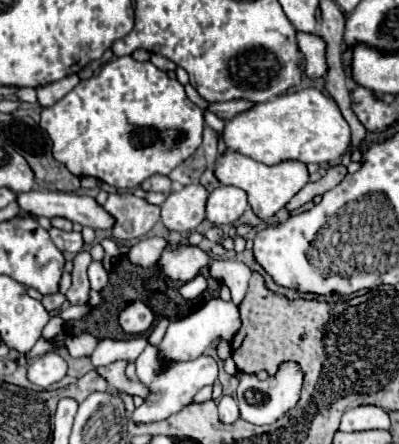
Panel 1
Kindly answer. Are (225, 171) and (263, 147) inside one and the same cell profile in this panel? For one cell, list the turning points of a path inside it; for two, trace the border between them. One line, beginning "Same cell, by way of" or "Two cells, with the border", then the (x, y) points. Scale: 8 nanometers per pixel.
Two cells, with the border (227, 150), (241, 153), (241, 155), (251, 157), (255, 161), (265, 163), (265, 165), (278, 165), (283, 161), (290, 160), (307, 164)

